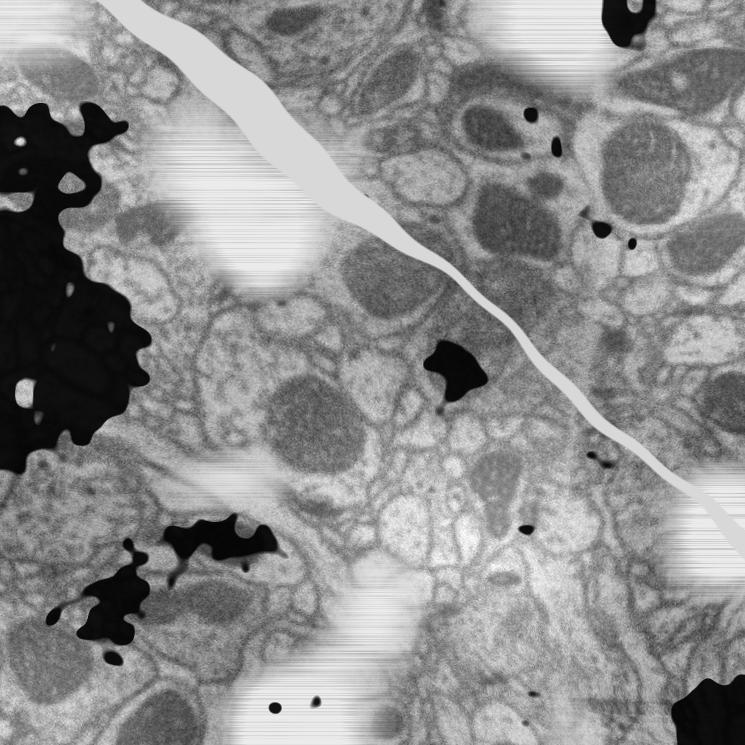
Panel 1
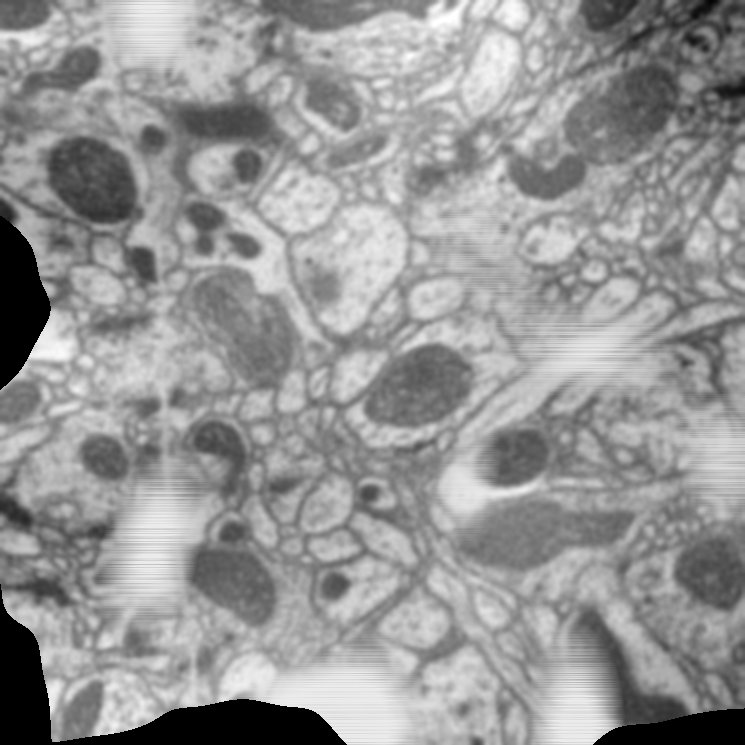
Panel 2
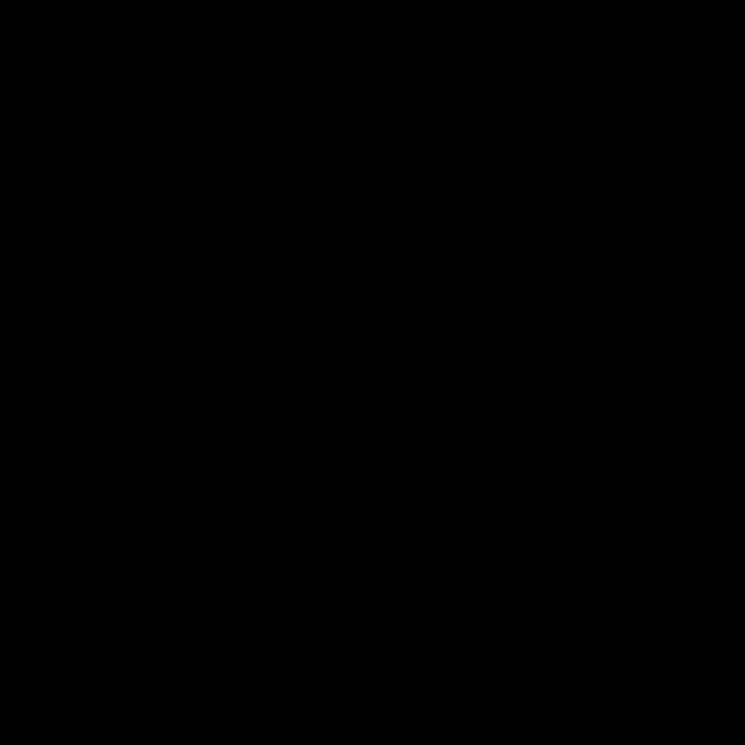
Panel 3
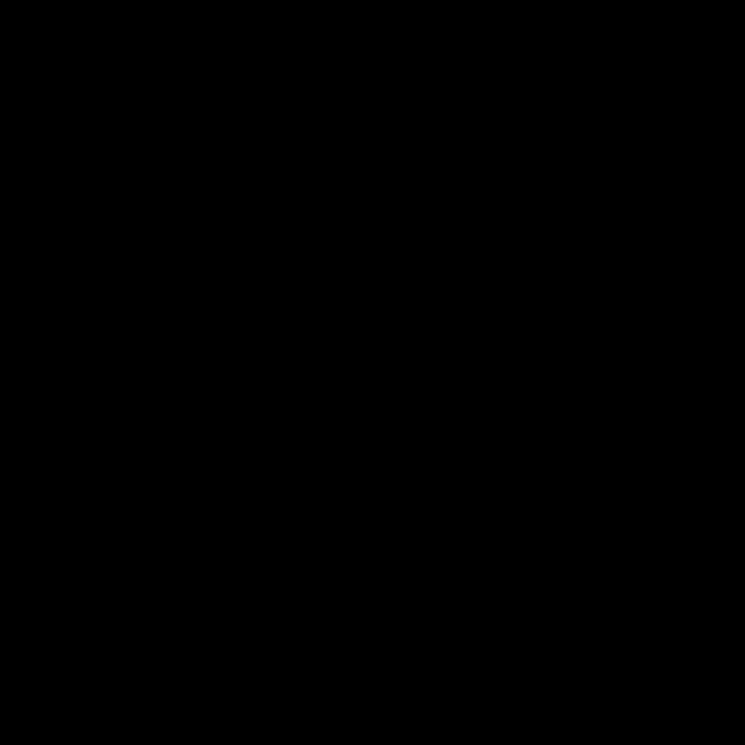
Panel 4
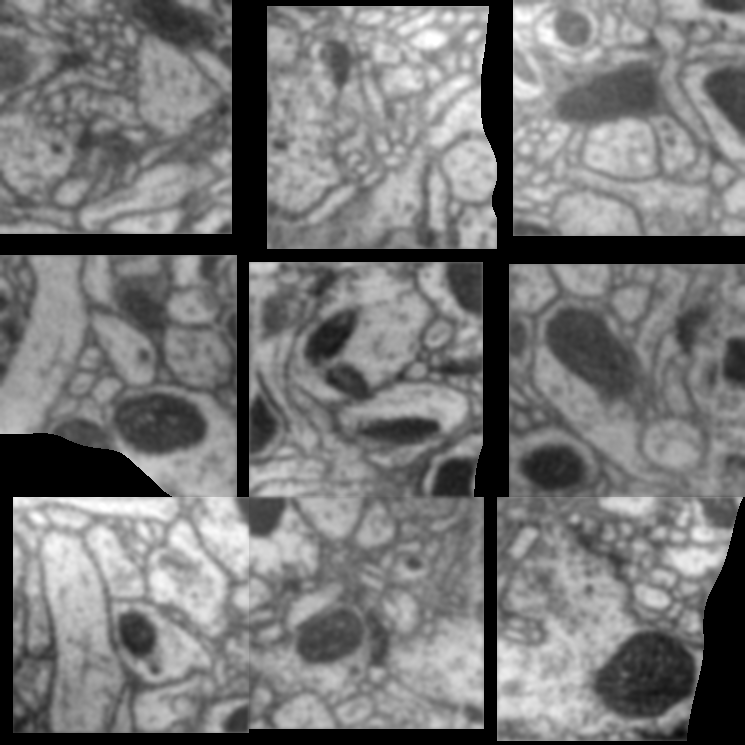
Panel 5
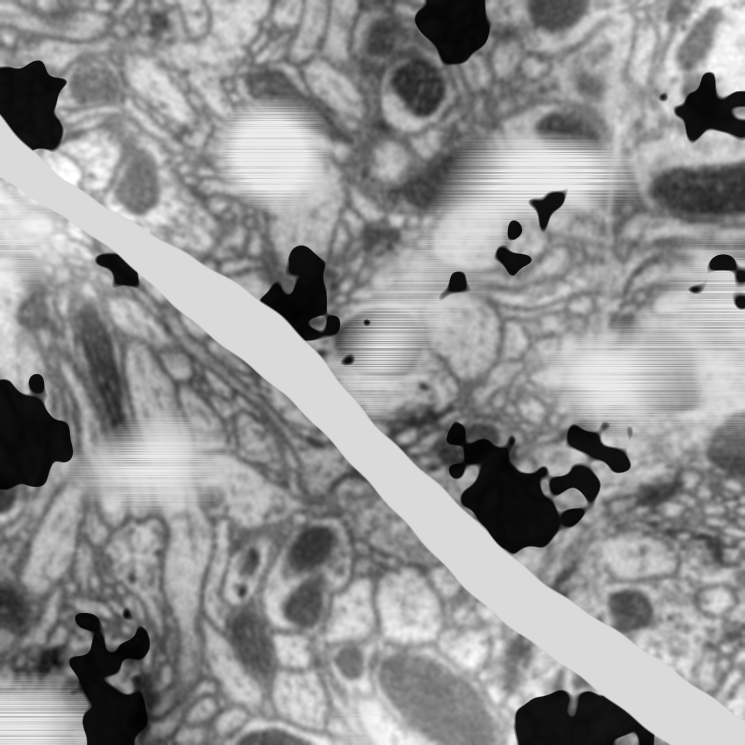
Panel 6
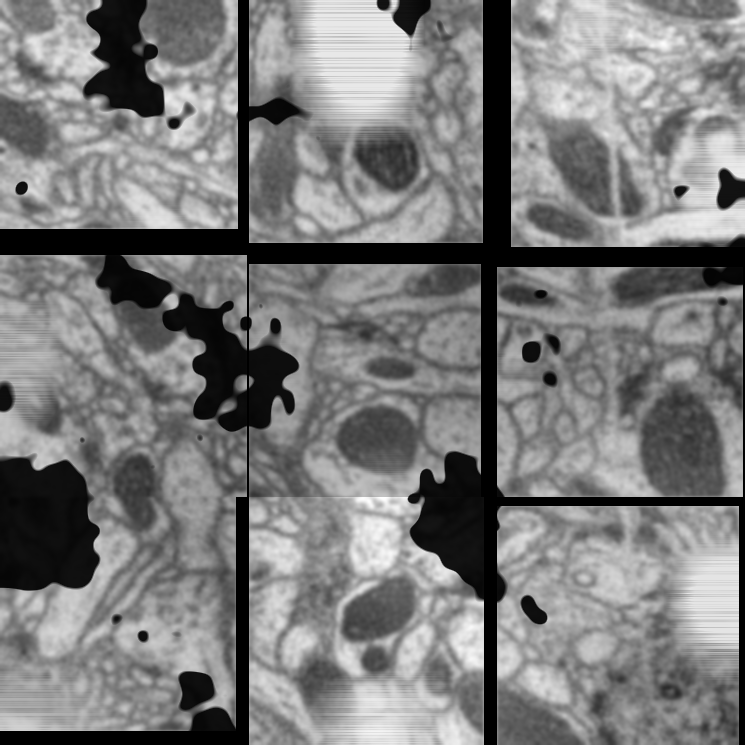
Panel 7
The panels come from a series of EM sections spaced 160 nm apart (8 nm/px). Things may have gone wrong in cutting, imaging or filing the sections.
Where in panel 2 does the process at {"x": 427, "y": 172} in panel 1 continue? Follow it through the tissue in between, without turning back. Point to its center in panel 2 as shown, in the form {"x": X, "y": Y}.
{"x": 299, "y": 201}

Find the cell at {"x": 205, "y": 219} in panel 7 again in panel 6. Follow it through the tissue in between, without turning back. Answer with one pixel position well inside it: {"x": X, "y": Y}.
{"x": 234, "y": 22}

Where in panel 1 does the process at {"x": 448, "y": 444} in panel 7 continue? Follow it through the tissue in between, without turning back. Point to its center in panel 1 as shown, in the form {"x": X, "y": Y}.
{"x": 378, "y": 270}

